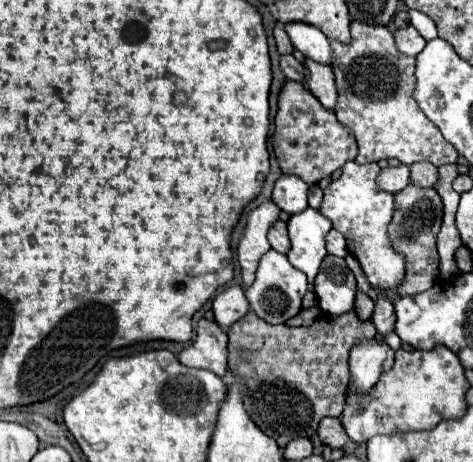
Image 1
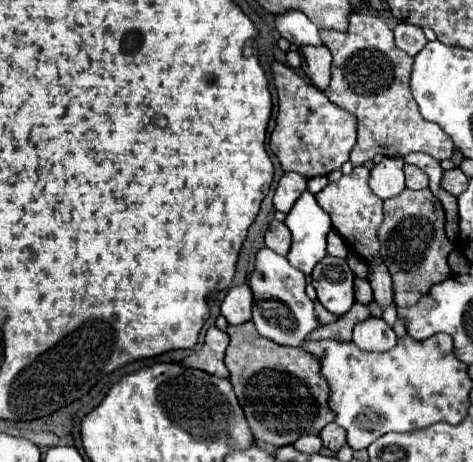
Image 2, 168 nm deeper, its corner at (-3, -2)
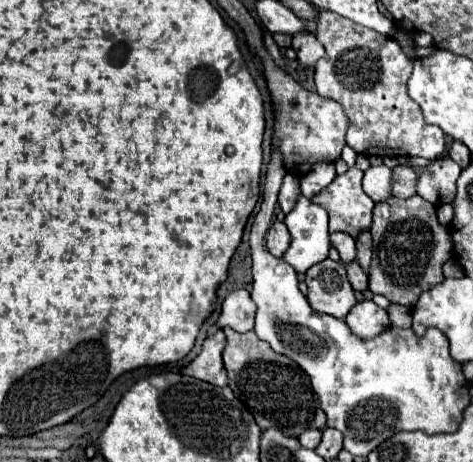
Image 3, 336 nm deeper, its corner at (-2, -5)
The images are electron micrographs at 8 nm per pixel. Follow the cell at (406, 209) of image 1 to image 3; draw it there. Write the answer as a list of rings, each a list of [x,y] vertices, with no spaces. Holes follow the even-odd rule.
[[[413,195],[409,199],[389,197],[383,203],[377,203],[373,209],[373,259],[369,269],[369,289],[371,293],[385,295],[391,303],[413,307],[417,297],[441,283],[445,277],[441,267],[451,259],[451,237],[447,227],[437,221],[435,207]]]

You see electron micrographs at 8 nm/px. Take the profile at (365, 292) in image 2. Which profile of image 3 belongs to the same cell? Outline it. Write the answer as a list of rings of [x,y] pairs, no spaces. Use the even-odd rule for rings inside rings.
[[[351,261],[345,265],[347,269],[347,277],[349,277],[349,283],[355,291],[365,291],[367,289],[367,273],[361,269],[361,265],[357,261]]]

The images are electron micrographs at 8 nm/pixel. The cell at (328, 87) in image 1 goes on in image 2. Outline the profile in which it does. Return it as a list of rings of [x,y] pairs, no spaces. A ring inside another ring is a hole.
[[[304,46],[300,48],[300,54],[304,58],[306,66],[306,76],[312,80],[312,84],[326,92],[330,86],[330,66],[332,66],[332,54],[326,46],[314,48],[314,46]]]

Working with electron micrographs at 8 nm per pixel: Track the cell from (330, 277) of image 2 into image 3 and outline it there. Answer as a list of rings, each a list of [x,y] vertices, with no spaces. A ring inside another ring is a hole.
[[[325,259],[305,273],[307,299],[313,311],[337,319],[345,319],[349,309],[357,303],[355,291],[347,281],[343,263]]]

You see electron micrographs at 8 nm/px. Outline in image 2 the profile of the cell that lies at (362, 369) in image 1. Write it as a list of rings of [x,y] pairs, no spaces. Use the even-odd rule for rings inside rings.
[[[370,316],[366,322],[354,326],[352,342],[364,352],[386,352],[396,346],[396,334],[382,318]]]

